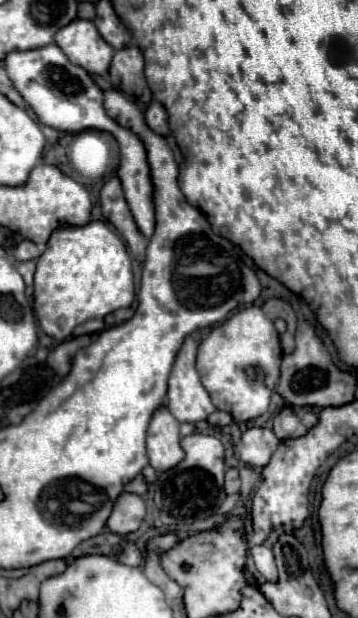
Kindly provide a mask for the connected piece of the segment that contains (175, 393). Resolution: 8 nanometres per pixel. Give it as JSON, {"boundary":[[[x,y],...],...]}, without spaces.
{"boundary":[[[185,337],[179,353],[175,355],[175,363],[167,383],[167,409],[181,423],[203,421],[215,411],[209,393],[199,381],[195,369],[195,355],[197,341],[193,337]]]}

